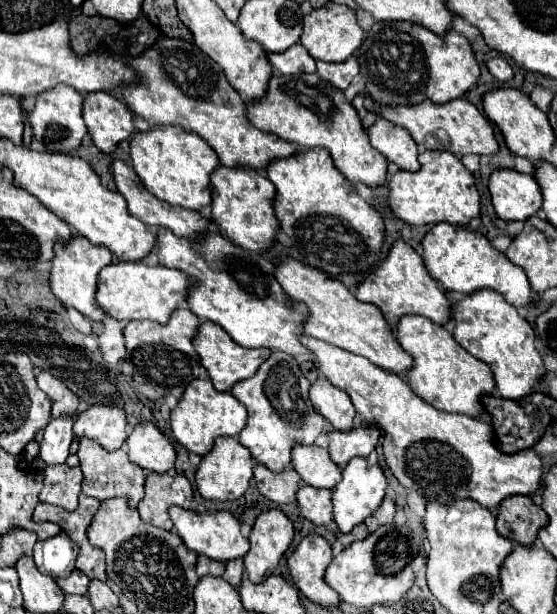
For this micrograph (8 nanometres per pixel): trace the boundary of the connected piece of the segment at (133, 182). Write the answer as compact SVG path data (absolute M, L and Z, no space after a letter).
M112 160L110 172L112 172L112 178L114 178L114 182L116 182L118 192L124 196L124 200L126 200L126 204L128 204L128 212L130 212L132 216L136 216L138 220L142 220L144 224L170 228L174 234L178 234L178 236L182 236L182 238L194 238L196 234L200 234L200 232L204 232L204 230L208 228L208 220L200 218L198 212L186 210L186 208L178 208L178 206L172 206L172 204L166 204L166 202L158 200L154 194L146 192L146 188L142 188L142 182L138 180L136 172L134 172L124 160Z

